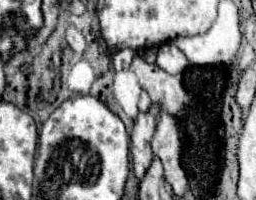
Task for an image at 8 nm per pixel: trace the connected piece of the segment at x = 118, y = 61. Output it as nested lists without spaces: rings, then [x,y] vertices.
[[[122,48],[122,50],[114,52],[114,56],[112,56],[114,70],[124,70],[124,68],[128,68],[134,56],[136,56],[136,52],[134,52],[132,48]]]

